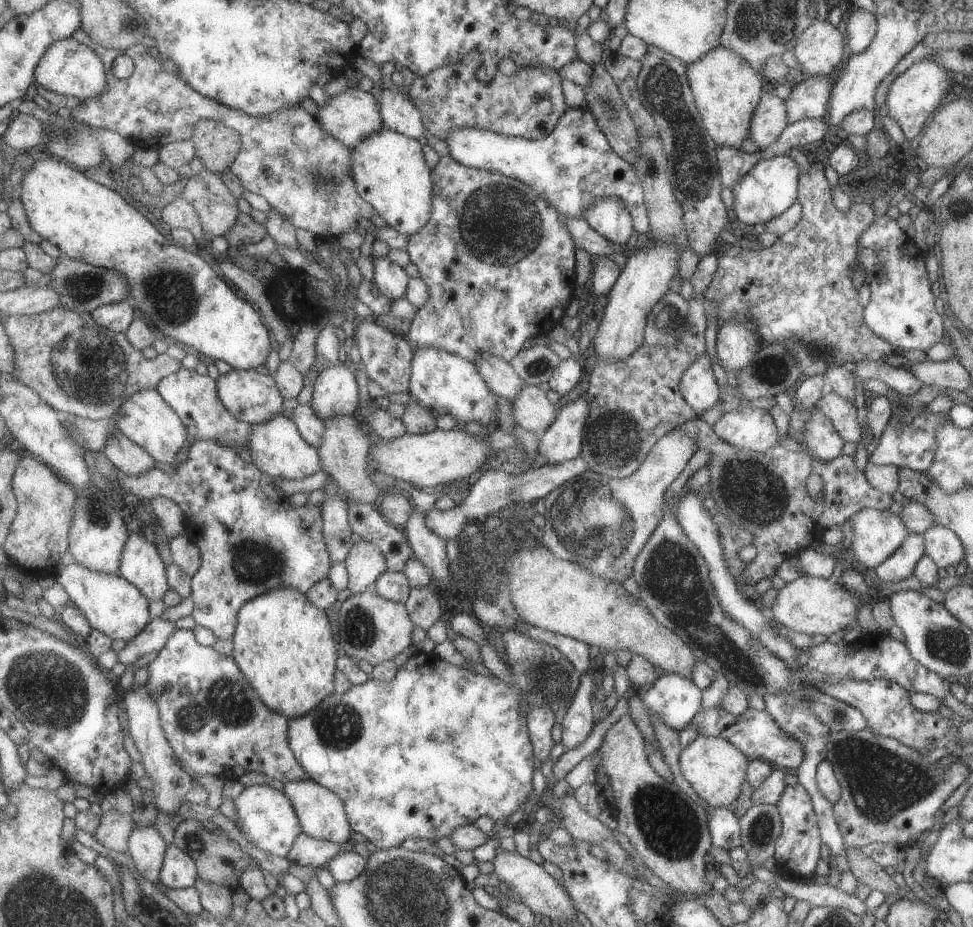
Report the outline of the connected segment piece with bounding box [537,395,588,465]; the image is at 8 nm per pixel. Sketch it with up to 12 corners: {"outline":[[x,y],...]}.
{"outline":[[584,395],[540,437],[537,454],[560,465],[582,456]]}

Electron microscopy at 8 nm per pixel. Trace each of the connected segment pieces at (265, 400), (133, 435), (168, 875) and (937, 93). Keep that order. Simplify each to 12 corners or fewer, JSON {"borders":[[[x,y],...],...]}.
{"borders":[[[231,369],[218,378],[221,400],[243,423],[283,412],[274,375]],[[157,389],[136,392],[114,419],[157,461],[176,468],[188,428]],[[172,842],[162,868],[169,889],[195,887],[198,866]],[[926,57],[898,74],[886,113],[908,143],[955,85]]]}

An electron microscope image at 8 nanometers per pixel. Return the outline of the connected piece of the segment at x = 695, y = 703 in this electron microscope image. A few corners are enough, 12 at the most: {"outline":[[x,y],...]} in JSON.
{"outline":[[659,671],[639,695],[679,732],[702,708],[691,679]]}

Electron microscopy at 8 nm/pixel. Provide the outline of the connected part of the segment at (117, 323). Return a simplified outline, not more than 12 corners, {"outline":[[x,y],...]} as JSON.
{"outline":[[127,300],[100,306],[101,326],[126,333],[138,312]]}

